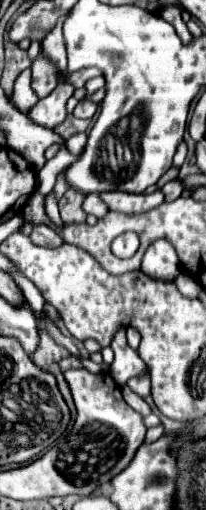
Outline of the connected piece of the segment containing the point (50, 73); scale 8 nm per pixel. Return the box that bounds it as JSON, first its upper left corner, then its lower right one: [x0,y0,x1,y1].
[32,54,58,98]

